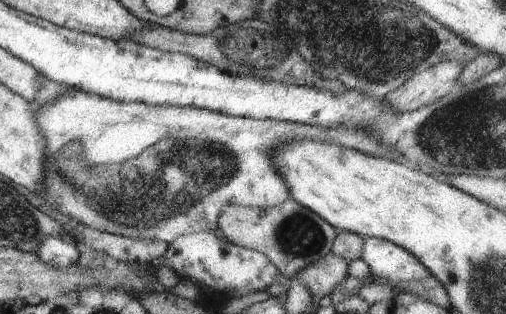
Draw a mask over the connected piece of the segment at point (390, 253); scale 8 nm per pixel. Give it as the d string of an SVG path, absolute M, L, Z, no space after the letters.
M366 237L361 259L369 266L372 279L397 284L428 278L431 272L412 253L378 237Z

